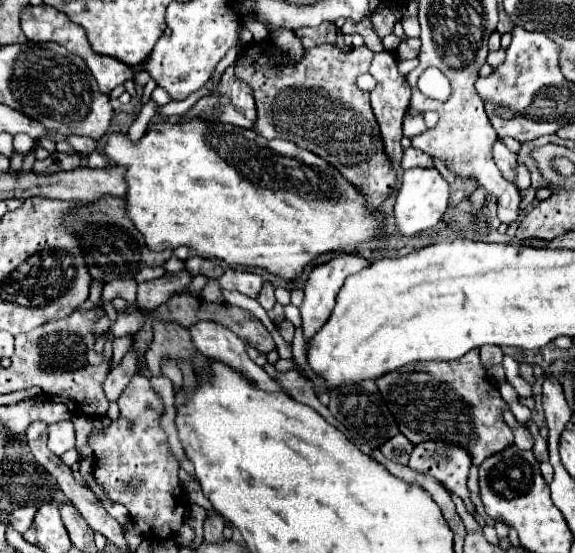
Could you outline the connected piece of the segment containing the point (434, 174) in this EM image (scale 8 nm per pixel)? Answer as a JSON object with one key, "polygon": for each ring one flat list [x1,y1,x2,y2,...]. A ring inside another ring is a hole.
{"polygon":[[416,167,416,169,404,171,404,177,396,191,396,201,394,201,394,219,400,235,412,237,418,231,432,229,446,213,446,207,448,207,448,183,442,179,442,175,436,169]]}

